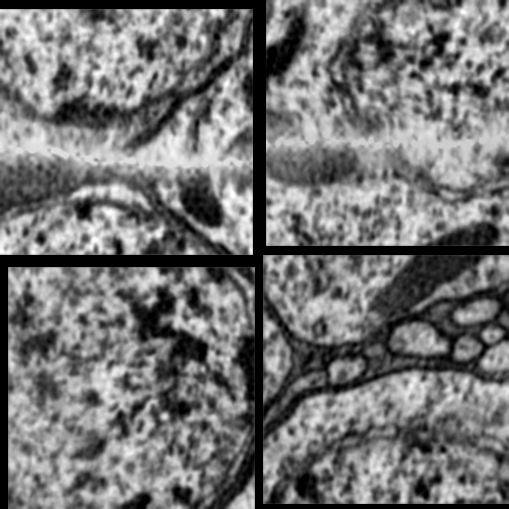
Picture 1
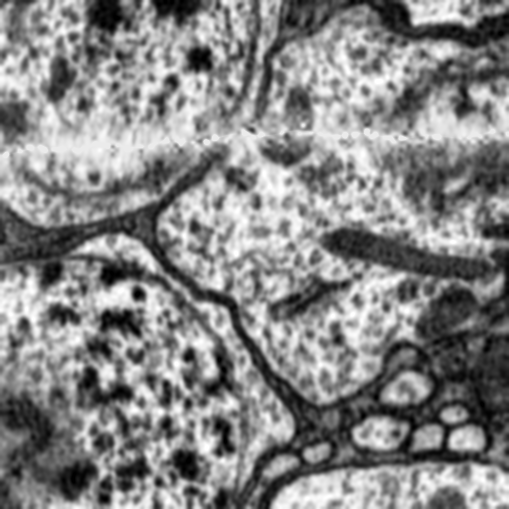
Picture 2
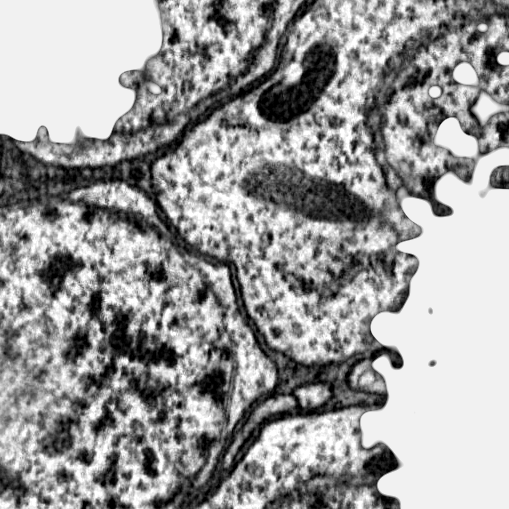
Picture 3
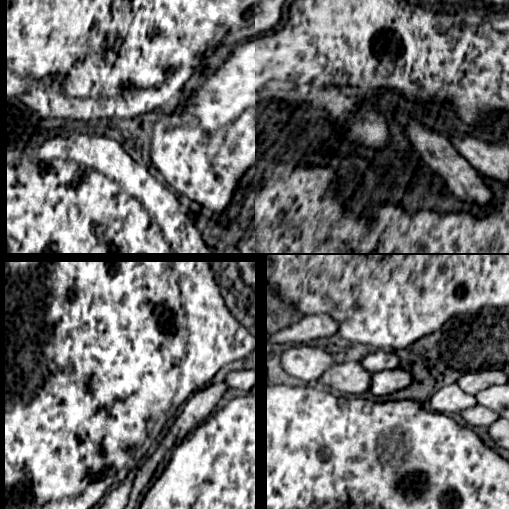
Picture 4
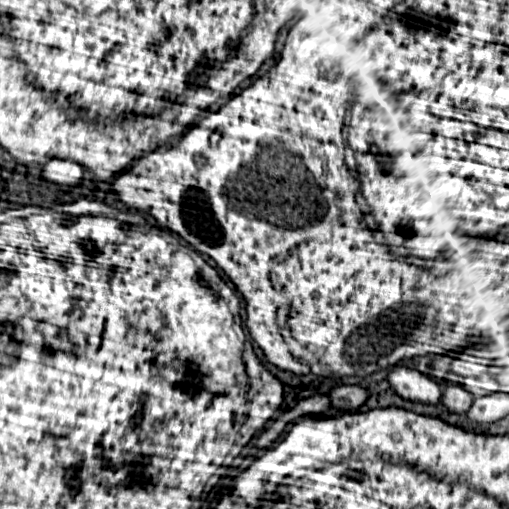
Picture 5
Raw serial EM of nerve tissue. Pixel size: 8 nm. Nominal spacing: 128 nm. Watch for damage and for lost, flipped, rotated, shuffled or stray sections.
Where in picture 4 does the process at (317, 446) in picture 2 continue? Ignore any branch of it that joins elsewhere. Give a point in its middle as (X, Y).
(246, 381)

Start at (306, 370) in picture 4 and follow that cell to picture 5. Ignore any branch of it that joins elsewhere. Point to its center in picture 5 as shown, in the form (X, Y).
(408, 383)

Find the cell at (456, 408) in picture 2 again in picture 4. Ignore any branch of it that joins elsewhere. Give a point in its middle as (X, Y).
(379, 362)

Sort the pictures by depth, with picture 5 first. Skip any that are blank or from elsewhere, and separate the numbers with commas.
5, 1, 3, 2, 4

